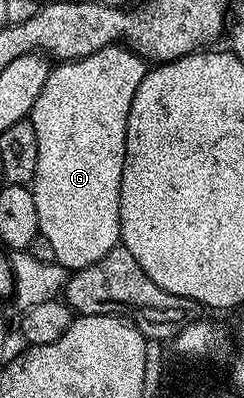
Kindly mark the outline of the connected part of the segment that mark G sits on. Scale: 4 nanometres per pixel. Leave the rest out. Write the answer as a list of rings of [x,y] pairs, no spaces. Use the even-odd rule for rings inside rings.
[[[109,45],[82,57],[60,61],[49,70],[46,85],[32,106],[31,121],[38,133],[38,169],[31,181],[38,209],[40,235],[50,241],[54,260],[65,271],[81,271],[106,257],[120,243],[120,194],[126,157],[126,125],[130,105],[142,77],[150,70],[145,56],[128,45]]]

